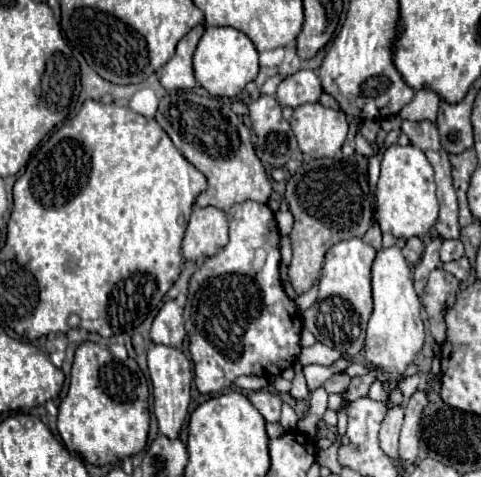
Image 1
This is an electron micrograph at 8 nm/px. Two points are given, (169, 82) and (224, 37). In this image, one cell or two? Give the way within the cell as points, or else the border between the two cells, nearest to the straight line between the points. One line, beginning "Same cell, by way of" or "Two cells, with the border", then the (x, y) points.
Two cells, with the border (198, 85), (194, 76), (193, 55), (202, 34), (205, 32), (205, 27)

